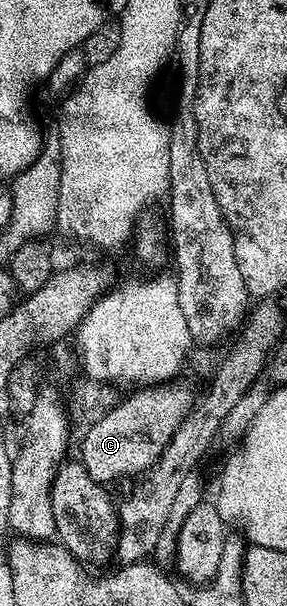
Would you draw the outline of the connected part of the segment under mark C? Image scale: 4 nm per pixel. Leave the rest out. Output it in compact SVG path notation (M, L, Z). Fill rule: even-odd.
M155 384L136 390L139 390L136 394L129 395L115 406L113 404L99 418L94 419L81 440L79 460L87 475L99 485L108 485L107 482L133 472L144 473L162 455L194 404L193 394L183 394L183 384L175 384L172 387L171 384Z

